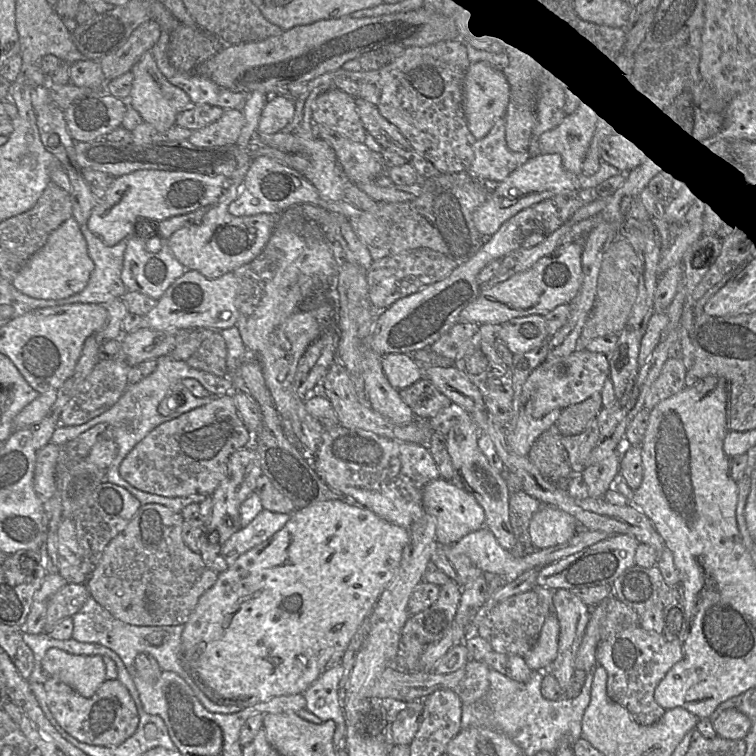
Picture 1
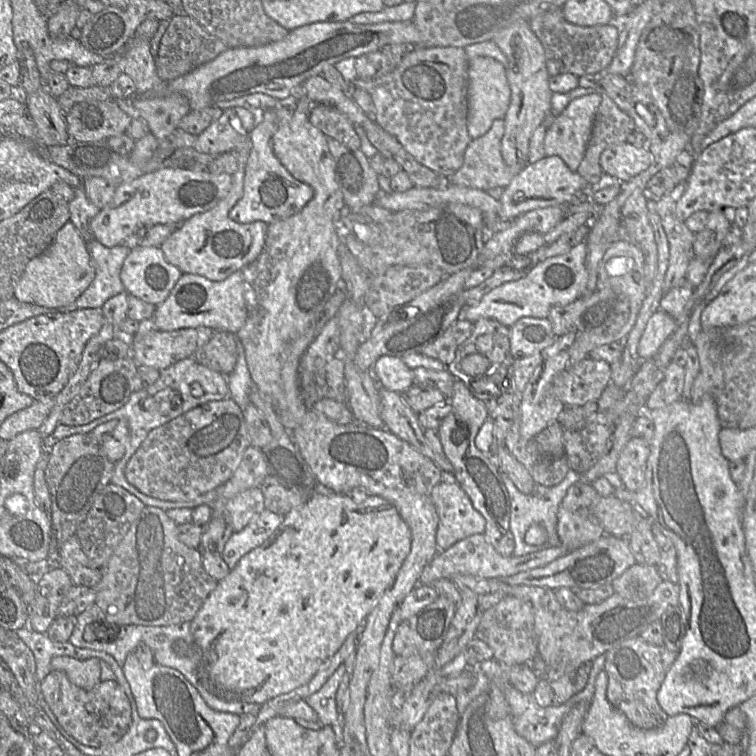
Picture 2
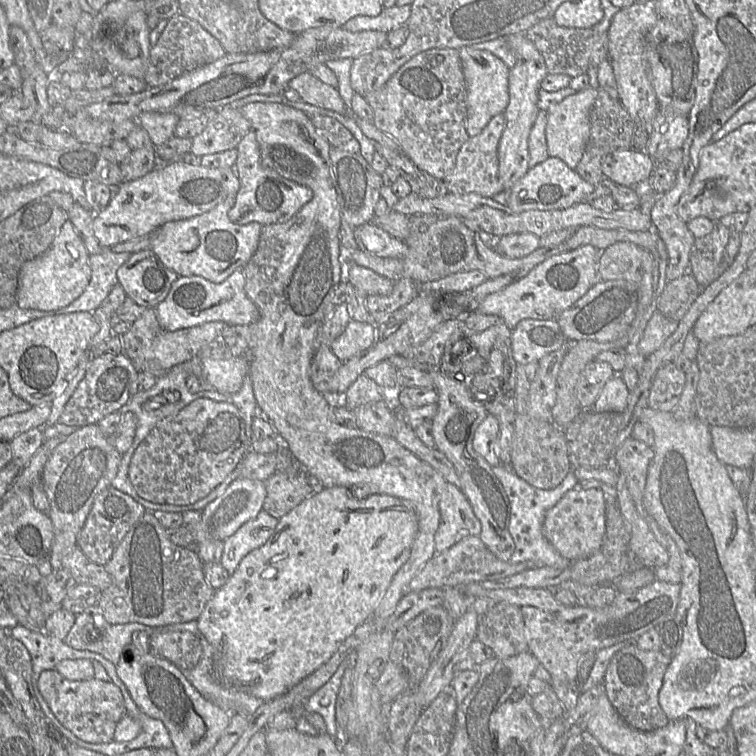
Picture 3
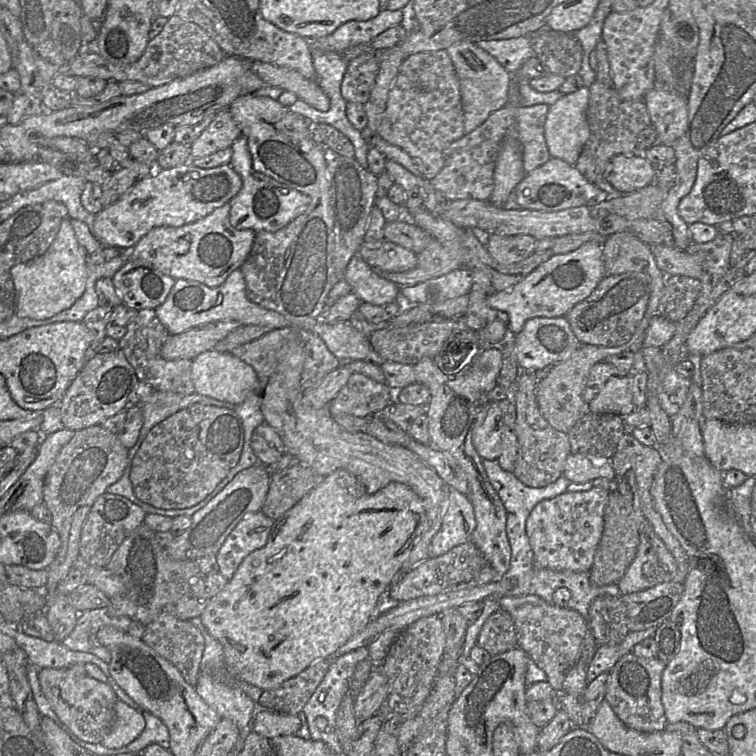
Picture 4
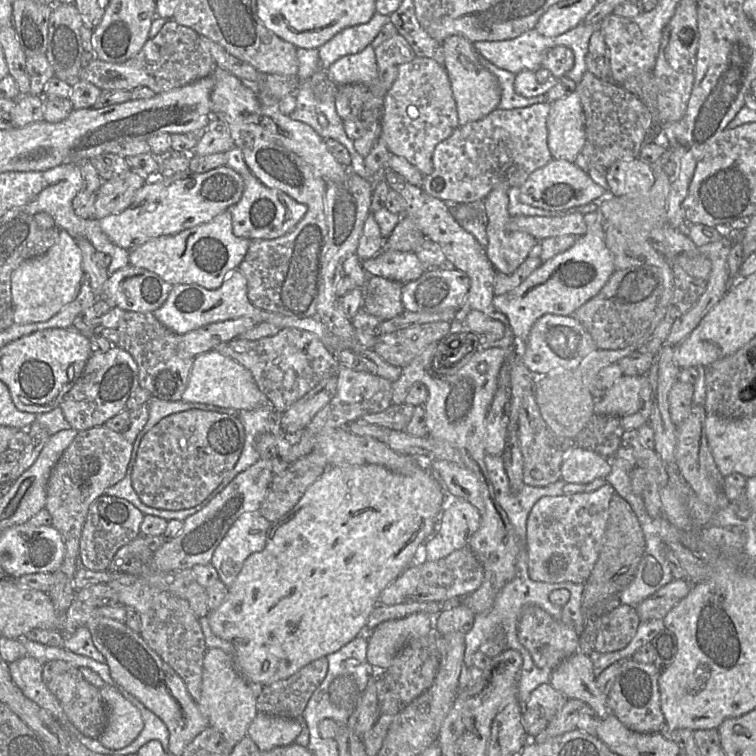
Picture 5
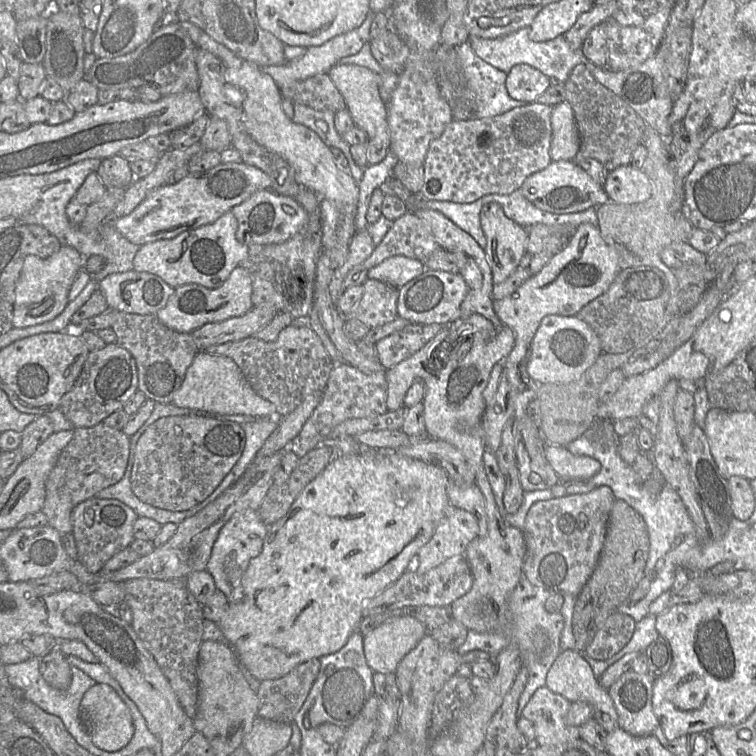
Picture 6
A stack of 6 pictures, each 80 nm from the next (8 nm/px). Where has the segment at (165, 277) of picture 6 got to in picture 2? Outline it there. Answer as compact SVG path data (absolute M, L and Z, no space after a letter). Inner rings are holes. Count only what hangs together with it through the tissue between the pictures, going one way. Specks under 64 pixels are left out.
M248 136L235 150L238 161L227 195L208 211L186 219L160 246L166 260L182 273L198 274L212 281L222 281L234 271L252 262L262 251L268 224L263 221L237 223L229 218L229 211L243 195L244 176L251 150Z

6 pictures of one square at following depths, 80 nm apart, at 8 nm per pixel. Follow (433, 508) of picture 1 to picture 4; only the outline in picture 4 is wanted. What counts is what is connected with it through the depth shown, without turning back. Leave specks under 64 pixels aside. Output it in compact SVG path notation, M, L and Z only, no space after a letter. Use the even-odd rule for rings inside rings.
M447 488L441 527L430 543L429 557L441 556L471 540L476 525L474 508L469 498L454 488Z

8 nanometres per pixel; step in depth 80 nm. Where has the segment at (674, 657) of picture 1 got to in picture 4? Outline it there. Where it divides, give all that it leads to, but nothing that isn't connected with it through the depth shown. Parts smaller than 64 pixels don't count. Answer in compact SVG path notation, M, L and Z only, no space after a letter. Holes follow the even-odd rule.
M631 652L622 656L608 672L605 699L627 727L642 733L665 729L668 722L661 703L661 676L666 665L657 657L642 658Z

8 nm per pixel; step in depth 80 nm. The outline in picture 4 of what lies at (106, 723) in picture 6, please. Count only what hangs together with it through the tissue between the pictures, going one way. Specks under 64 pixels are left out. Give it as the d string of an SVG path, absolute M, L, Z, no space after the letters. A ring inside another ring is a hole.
M119 699L115 704L115 721L112 729L101 744L113 749L126 746L142 733L145 726L142 713Z

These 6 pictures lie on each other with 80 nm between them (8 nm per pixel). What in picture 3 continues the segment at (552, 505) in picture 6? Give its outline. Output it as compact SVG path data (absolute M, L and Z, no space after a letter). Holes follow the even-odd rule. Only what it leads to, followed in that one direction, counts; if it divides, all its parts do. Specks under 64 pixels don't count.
M574 487L545 514L543 535L565 559L573 562L601 550L606 530L607 495L601 488Z

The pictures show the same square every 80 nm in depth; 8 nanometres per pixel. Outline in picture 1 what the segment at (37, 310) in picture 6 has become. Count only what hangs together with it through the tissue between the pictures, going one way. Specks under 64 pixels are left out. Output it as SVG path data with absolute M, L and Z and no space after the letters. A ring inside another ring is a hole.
M72 216L50 233L46 243L23 265L12 284L16 290L31 298L59 300L83 290L93 268L80 225Z

